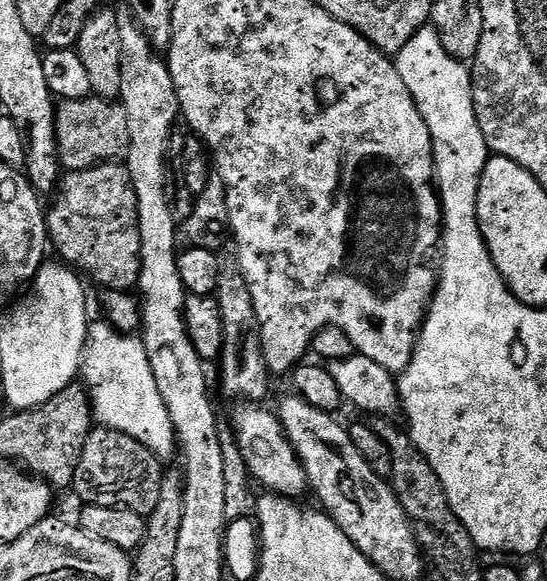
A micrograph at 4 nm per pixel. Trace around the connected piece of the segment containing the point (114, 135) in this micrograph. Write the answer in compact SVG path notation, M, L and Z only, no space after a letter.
M88 96L57 104L57 155L65 172L78 172L97 164L120 161L129 155L127 110L117 100Z

